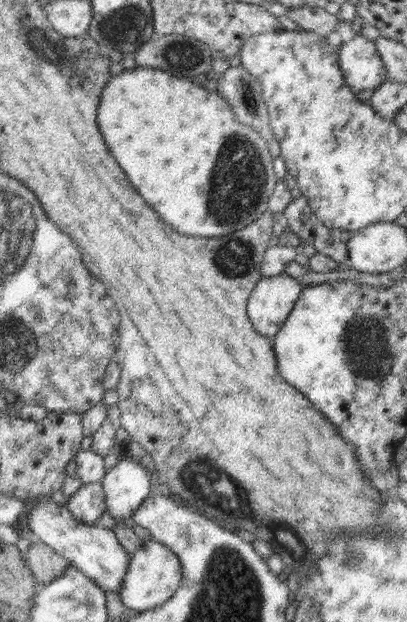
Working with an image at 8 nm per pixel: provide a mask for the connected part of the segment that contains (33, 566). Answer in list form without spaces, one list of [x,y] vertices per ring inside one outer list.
[[[41,541],[31,543],[25,560],[38,584],[50,583],[59,578],[70,565],[63,556]]]

